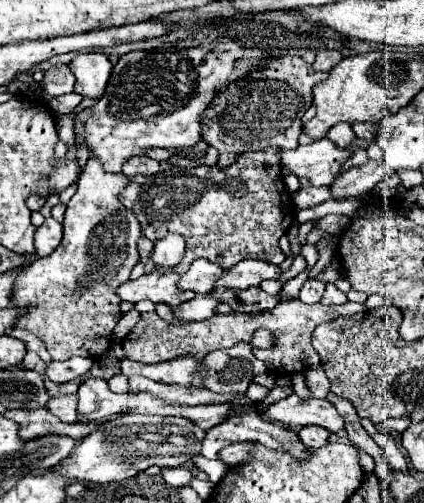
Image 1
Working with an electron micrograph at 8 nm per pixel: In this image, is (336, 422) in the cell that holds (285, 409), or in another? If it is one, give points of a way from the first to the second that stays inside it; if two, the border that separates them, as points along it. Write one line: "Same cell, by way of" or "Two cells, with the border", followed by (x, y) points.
Same cell, by way of (317, 411)

